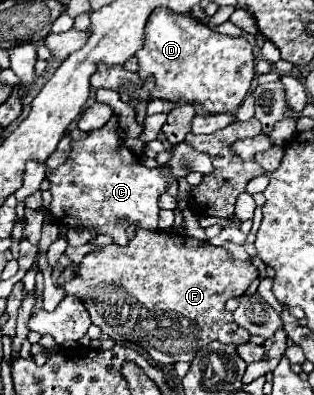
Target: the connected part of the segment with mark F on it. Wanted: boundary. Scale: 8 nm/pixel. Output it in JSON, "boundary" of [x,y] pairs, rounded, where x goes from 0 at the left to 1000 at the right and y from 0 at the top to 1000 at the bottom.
{"boundary":[[[439,582],[427,608],[401,623],[363,613],[274,643],[248,668],[236,704],[204,714],[197,729],[261,759],[293,815],[325,830],[331,851],[427,866],[510,922],[561,922],[611,916],[624,891],[682,861],[713,871],[790,866],[796,846],[745,815],[745,800],[713,780],[713,765],[739,749],[764,749],[815,704],[822,684],[803,663],[732,658],[707,623],[675,623],[669,613],[637,613],[592,592]]]}

